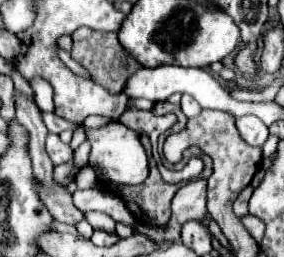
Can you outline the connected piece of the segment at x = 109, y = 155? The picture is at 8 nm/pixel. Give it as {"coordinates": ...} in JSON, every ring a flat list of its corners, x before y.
{"coordinates":[[43,113,43,121,47,125,47,129,51,133,57,133,57,131,75,131,75,129,83,129,85,135,87,135,87,141,91,143,91,153,89,153,89,165,95,169,97,173,97,179,99,181,105,181,105,183,111,183,111,185,139,185,147,179,149,175,149,167,147,167,147,155,145,155,145,149,139,141,139,135,135,131,131,131,129,127,125,127,123,123,115,121,115,123,107,123,99,129,87,129,83,123,71,123,63,117,57,117,55,113]]}

